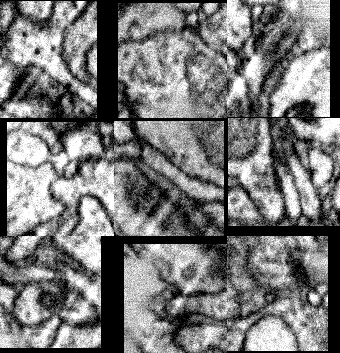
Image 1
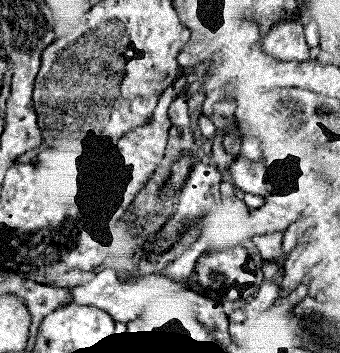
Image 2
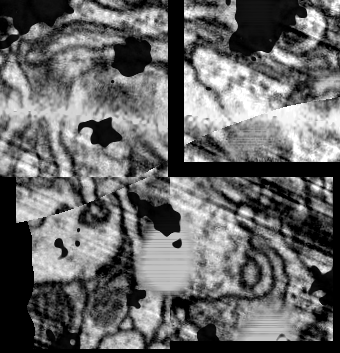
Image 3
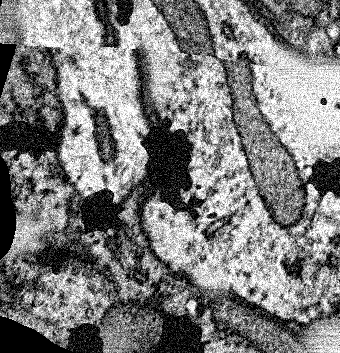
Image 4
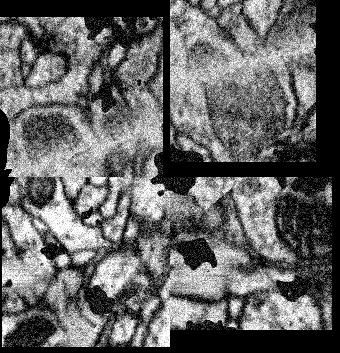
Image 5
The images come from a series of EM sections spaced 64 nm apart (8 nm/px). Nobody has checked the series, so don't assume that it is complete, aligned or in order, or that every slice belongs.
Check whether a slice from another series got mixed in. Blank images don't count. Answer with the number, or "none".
4

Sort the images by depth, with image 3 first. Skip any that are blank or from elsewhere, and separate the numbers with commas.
3, 1, 2, 5

